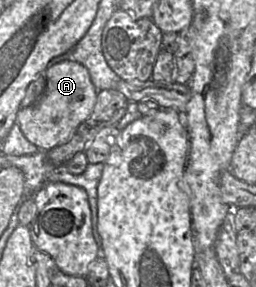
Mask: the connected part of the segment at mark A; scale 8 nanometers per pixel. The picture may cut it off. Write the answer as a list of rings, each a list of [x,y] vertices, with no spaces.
[[[72,59],[49,66],[45,76],[46,88],[42,96],[33,105],[20,108],[16,115],[16,122],[24,136],[42,151],[70,140],[79,125],[90,116],[97,95],[88,70]]]

